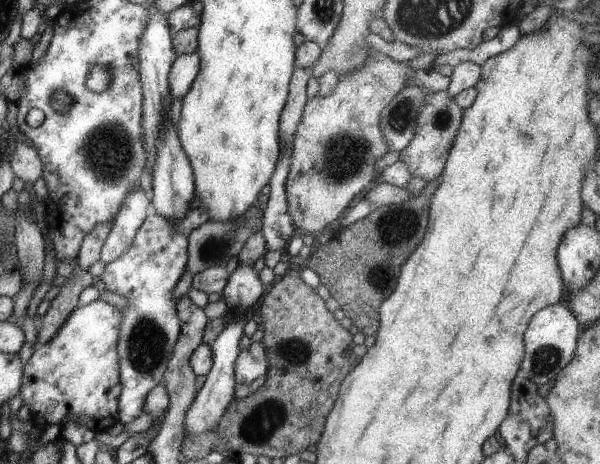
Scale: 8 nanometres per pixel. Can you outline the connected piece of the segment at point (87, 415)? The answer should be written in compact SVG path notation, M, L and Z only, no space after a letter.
M96 299L80 308L75 307L47 344L35 346L22 369L18 394L22 405L27 406L29 420L37 431L44 431L50 424L60 426L67 420L73 420L94 433L116 430L118 396L122 387L119 380L119 354L117 354L119 320L121 320L119 310L105 301Z

